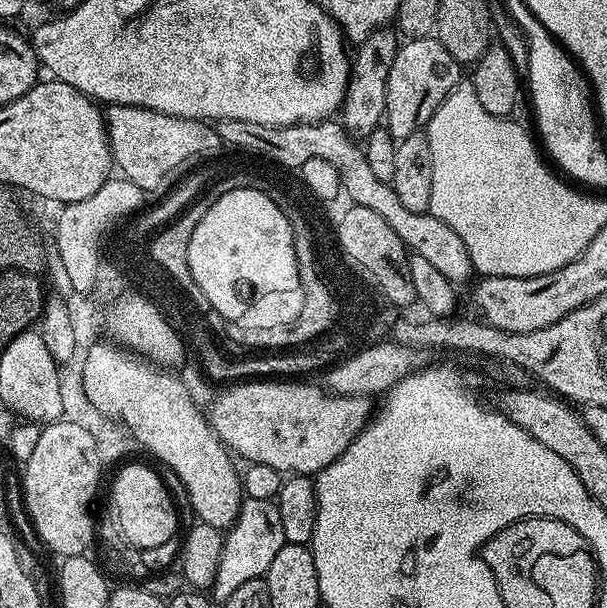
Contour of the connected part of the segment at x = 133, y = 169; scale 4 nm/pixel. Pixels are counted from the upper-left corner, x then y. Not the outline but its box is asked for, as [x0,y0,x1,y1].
[106,104,222,198]

